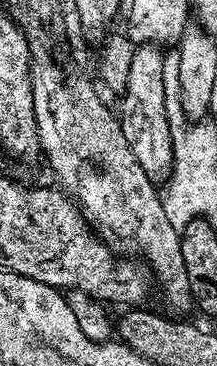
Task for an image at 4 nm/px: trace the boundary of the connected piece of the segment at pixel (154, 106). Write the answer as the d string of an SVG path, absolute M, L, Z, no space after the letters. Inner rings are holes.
M138 44L131 55L127 83L121 97L119 116L123 139L131 147L139 167L148 177L163 179L170 176L173 167L173 130L165 113L165 53L160 45Z

